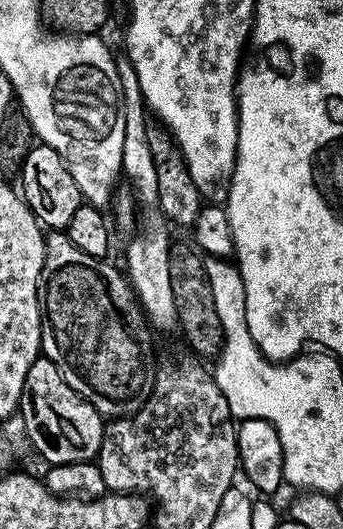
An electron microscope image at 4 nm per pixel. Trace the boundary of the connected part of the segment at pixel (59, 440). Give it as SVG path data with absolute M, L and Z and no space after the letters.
M36 357L30 371L26 371L18 417L24 420L24 433L29 443L45 457L48 465L82 463L99 458L105 418L89 401L82 399L66 379L62 379L62 371L58 371L48 357Z

